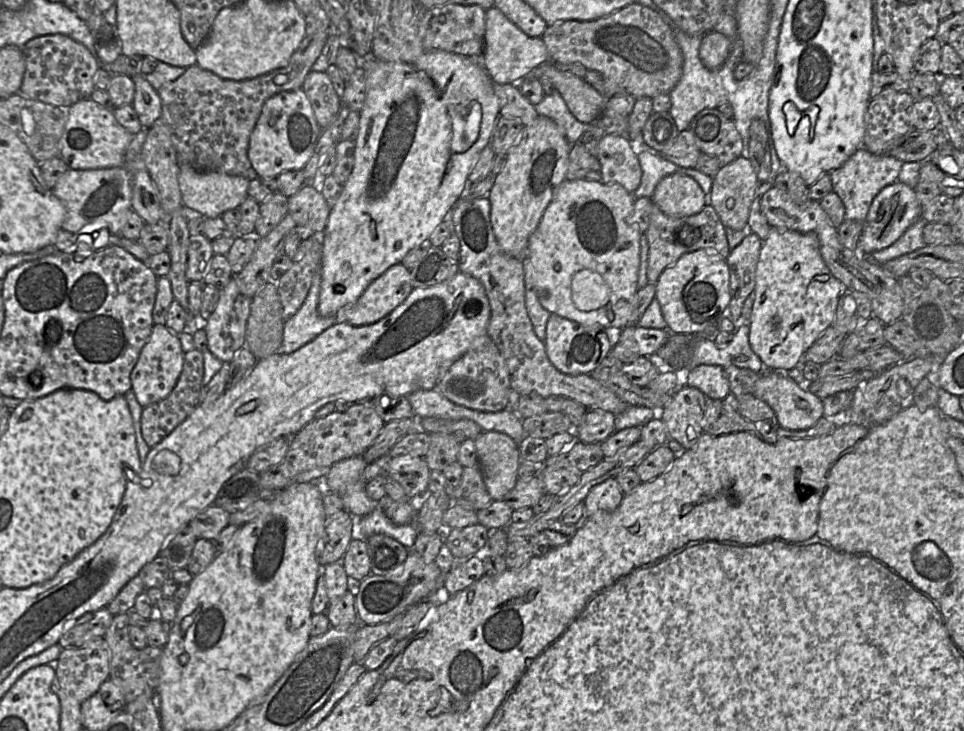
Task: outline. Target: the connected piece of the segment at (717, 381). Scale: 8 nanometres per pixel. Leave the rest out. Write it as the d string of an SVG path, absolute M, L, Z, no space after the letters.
M699 365L683 374L682 384L701 390L708 399L723 400L730 394L725 369L718 365Z

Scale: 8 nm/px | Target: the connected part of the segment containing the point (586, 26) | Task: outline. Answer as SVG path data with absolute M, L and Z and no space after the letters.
M634 2L624 8L592 21L565 20L547 26L541 36L552 63L579 63L587 70L600 72L605 78L605 98L631 95L655 98L670 93L678 84L683 72L683 54L672 29L656 12Z

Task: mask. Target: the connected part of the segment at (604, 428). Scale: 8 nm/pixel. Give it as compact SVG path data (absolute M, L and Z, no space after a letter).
M602 409L588 410L582 424L574 428L576 440L584 443L601 443L614 431L615 415Z

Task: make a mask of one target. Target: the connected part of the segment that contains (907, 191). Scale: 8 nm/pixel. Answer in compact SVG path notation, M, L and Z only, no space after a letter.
M895 181L884 187L870 205L862 235L858 241L858 250L865 255L871 255L875 251L891 246L921 214L922 205L913 188L900 181Z

